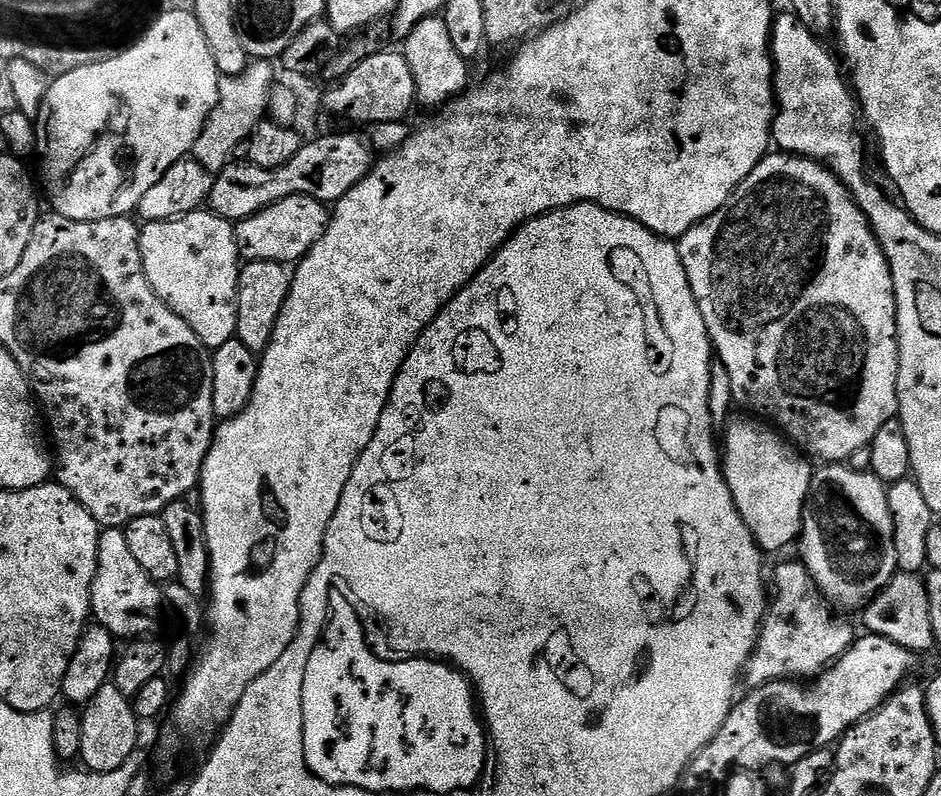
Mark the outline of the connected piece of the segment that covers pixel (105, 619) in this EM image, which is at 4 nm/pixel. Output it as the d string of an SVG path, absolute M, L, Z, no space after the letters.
M106 528L101 531L98 542L98 566L92 583L92 611L95 623L104 628L113 638L121 636L124 642L137 638L148 638L160 624L160 606L162 607L162 588L157 581L142 570L142 565L135 560L130 546L126 542L126 534L122 528Z

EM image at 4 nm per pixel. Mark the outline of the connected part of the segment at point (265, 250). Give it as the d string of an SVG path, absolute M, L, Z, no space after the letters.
M309 196L282 198L282 202L274 202L274 206L266 206L266 210L235 225L236 249L244 262L257 260L292 266L314 247L318 238L322 238L322 234L328 229L329 219L330 208L323 200Z

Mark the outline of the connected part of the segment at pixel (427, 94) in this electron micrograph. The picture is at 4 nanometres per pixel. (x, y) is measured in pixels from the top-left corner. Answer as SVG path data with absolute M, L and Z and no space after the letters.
M431 16L418 22L418 26L414 26L414 30L410 30L410 34L403 37L402 44L406 62L410 62L410 70L414 73L419 107L440 110L469 87L469 61L464 60L462 54L458 54L458 49L454 47L454 41L446 30L446 22L440 16Z

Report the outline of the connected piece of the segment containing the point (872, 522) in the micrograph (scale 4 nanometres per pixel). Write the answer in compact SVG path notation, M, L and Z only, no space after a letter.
M841 462L838 464L825 464L813 471L810 490L808 491L808 507L804 509L804 529L800 532L798 549L800 548L799 559L808 568L808 573L814 578L814 582L820 588L820 593L824 595L829 605L836 610L845 608L846 611L852 612L855 608L857 610L867 608L868 603L892 581L893 576L897 575L898 565L896 563L896 547L894 546L894 518L892 517L890 502L888 501L888 488L872 471L863 470L864 472L859 472L856 468L848 467L852 466Z

